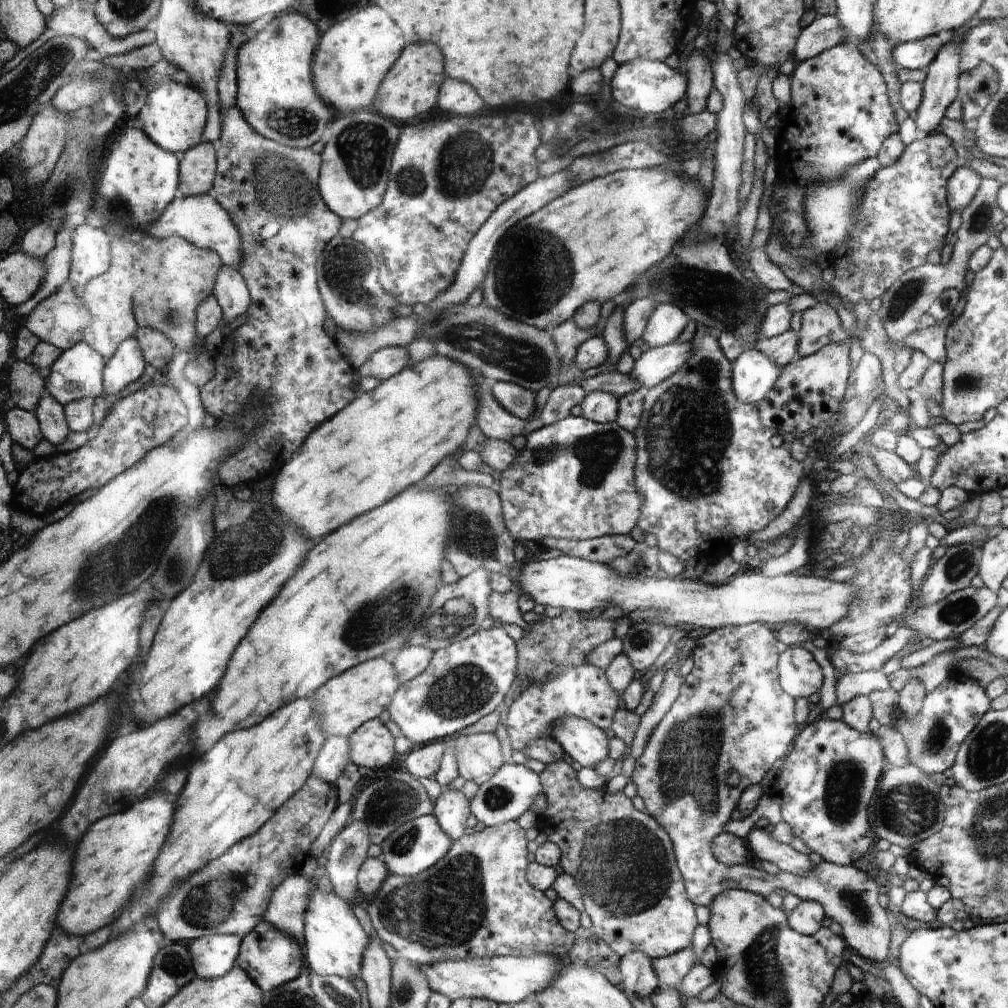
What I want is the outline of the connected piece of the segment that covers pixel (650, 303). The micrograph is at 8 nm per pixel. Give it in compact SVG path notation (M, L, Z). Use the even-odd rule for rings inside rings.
M650 297L633 299L623 314L624 338L629 347L644 334L650 316L659 304Z

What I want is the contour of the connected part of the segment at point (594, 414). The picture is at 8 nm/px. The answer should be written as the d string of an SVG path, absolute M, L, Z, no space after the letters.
M609 392L588 393L580 404L582 417L596 424L614 423L618 416L618 402L618 397Z

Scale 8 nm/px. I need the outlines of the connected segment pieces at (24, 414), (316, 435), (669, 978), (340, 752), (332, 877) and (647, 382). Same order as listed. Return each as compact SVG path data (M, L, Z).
M13 405L6 413L6 418L7 427L10 424L10 434L14 443L20 443L28 450L34 451L44 440L45 434L37 413Z
M430 356L400 374L382 382L378 388L360 394L336 420L320 424L298 448L298 452L282 468L282 474L274 482L274 500L280 510L284 510L290 520L302 530L310 540L334 532L338 526L350 522L352 518L376 508L406 486L420 482L444 456L454 454L462 448L468 430L476 422L478 408L478 388L470 370L450 358Z
M691 947L684 948L675 955L655 958L653 963L659 976L659 984L668 988L678 988L684 976L697 964Z
M348 737L328 738L328 742L320 749L319 756L315 760L314 776L321 776L322 780L328 780L328 784L334 784L344 766L351 762L348 758Z
M350 822L328 848L324 865L326 876L332 882L333 892L344 896L344 900L354 900L356 874L366 860L368 844L366 824Z
M691 341L683 344L670 343L661 347L650 347L635 361L631 375L645 389L652 388L674 374L688 360Z

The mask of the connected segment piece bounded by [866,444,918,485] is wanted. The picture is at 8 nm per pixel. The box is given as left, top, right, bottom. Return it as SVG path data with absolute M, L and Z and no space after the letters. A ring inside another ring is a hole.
M871 444L866 446L870 456L872 456L872 460L874 460L874 464L878 466L878 470L884 476L886 482L896 485L904 482L904 480L918 477L916 467L908 466L895 452L884 450L884 448L878 448L878 446Z

